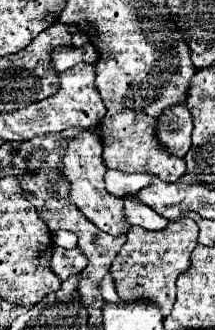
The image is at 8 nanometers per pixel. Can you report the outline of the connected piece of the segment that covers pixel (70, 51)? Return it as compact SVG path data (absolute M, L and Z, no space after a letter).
M88 43L88 51L78 49L78 47L58 47L56 51L52 51L52 63L54 63L54 69L58 73L64 71L64 69L74 67L80 61L88 61L88 63L98 61L98 53L92 47L92 43Z

